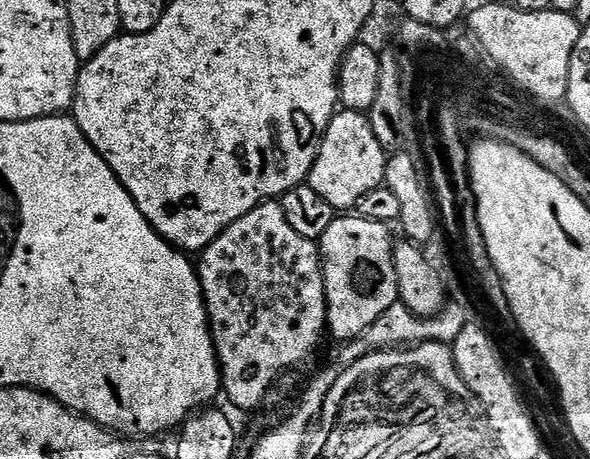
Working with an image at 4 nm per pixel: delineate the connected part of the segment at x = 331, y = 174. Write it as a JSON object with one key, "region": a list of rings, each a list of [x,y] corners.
{"region":[[[344,109],[337,112],[326,127],[306,183],[314,191],[318,191],[318,195],[322,195],[322,199],[326,199],[330,207],[337,211],[352,211],[362,195],[384,185],[388,159],[389,154],[382,147],[382,143],[378,143],[378,135],[374,135],[374,127],[367,116],[356,113],[353,109]]]}

